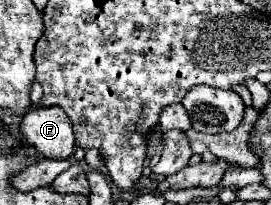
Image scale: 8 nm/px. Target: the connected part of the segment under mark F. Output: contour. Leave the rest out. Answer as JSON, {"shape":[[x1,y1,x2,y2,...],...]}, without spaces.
{"shape":[[45,106,27,112,21,130,29,144,33,144,43,156,69,158,73,154,73,126,63,108]]}

